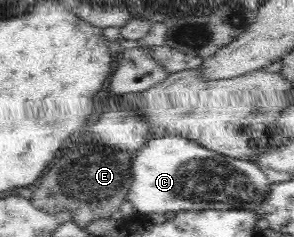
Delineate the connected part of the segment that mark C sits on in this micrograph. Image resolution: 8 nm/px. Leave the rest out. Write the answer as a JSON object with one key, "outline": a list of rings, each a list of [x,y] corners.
{"outline":[[[179,136],[150,138],[134,154],[131,167],[131,183],[126,200],[132,204],[136,217],[145,219],[148,214],[166,214],[182,210],[249,210],[259,208],[269,191],[267,176],[252,162],[212,152],[192,140]]]}

